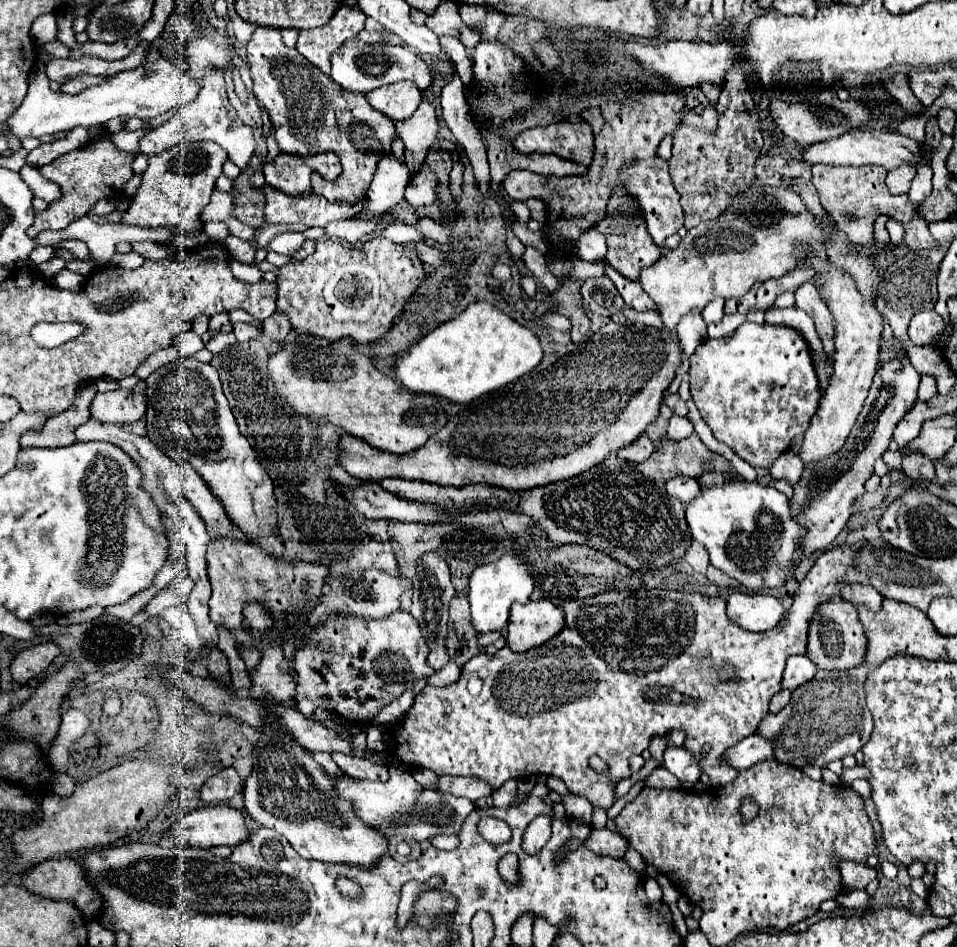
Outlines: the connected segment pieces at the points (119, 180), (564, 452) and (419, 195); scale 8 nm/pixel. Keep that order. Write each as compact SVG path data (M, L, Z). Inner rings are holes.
M105 133L99 139L91 141L87 147L75 149L51 163L39 167L39 171L45 179L59 185L61 197L57 201L49 203L49 207L45 211L35 213L35 223L27 229L27 235L31 239L35 239L45 229L61 231L73 219L83 217L89 211L89 207L93 207L99 199L119 197L123 185L133 177L133 167L131 167L133 159L135 159L135 155L131 155L131 153L119 153L115 149L115 145L109 141L109 133Z
M611 321L591 335L577 351L561 357L545 371L521 377L511 385L473 401L463 413L451 417L435 437L411 453L395 455L379 451L353 435L341 433L341 465L359 479L381 481L399 477L443 487L483 483L509 491L527 491L539 485L567 481L603 463L609 453L631 445L657 419L663 393L671 385L679 363L681 347L669 331Z
M423 165L417 175L413 177L413 183L405 189L405 201L411 207L425 207L431 205L435 201L435 185L437 185L437 177L433 175L433 171Z

